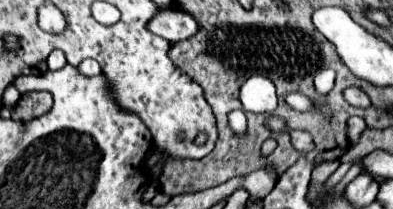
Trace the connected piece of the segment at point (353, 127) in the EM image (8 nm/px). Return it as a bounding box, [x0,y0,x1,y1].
[348,116,366,144]

